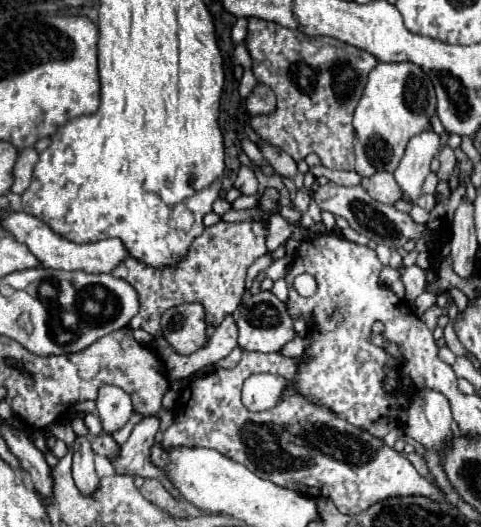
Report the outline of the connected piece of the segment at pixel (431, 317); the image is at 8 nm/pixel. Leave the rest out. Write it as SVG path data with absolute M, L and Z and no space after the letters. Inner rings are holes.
M434 306L434 308L428 308L426 310L426 314L422 316L422 320L426 322L426 326L430 328L430 330L434 330L436 328L436 324L438 324L438 318L440 318L440 314L442 314L444 310L442 308L438 308L438 306Z

